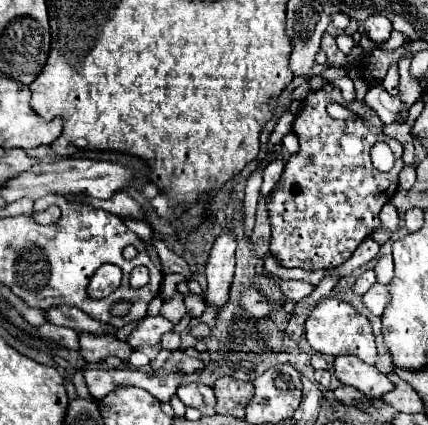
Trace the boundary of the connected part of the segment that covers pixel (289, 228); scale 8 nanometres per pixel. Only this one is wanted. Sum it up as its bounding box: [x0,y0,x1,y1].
[266,81,404,271]

